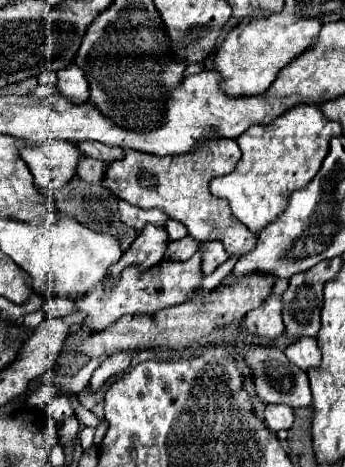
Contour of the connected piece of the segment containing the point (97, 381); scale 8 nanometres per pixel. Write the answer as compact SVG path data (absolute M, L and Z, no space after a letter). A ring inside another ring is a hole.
M122 351L122 353L110 355L110 357L94 371L94 375L92 375L88 387L90 387L92 391L98 391L112 375L118 375L118 373L126 371L126 369L130 367L132 355L134 355L134 351Z

